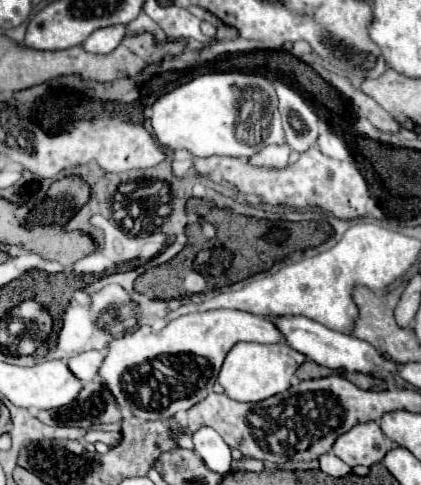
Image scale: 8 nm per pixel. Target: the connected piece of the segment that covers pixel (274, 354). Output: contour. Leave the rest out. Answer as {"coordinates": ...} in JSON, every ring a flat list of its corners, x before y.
{"coordinates":[[236,343,220,369,218,383,224,387,226,395,234,401,264,401,276,393,282,393,290,387,290,379,294,377,296,369,306,361,306,357,286,343,272,343,272,345,260,345,260,343]]}

